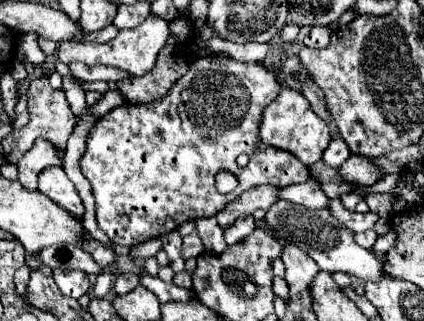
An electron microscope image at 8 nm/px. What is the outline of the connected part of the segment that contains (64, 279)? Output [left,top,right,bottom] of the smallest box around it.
[53,269,91,299]

